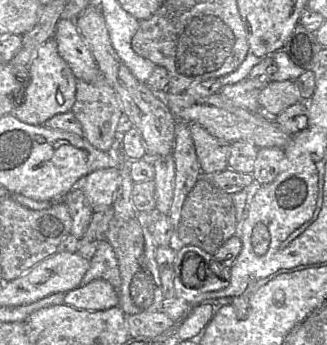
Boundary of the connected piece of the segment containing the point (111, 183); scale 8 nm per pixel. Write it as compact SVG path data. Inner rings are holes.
M101 169L83 177L77 188L80 188L94 210L112 207L120 185L118 169Z

